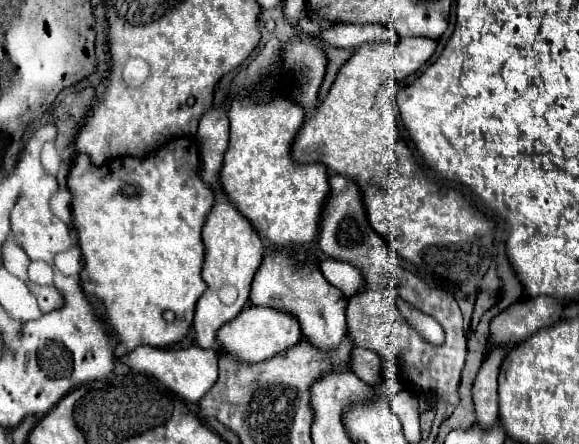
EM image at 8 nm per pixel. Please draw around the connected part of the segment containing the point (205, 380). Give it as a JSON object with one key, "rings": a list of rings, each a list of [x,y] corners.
{"rings":[[[140,346],[118,362],[138,374],[154,376],[158,382],[162,382],[168,390],[172,390],[186,402],[198,402],[218,378],[218,354],[214,350],[202,350],[196,346],[184,350],[158,350],[152,346]]]}

